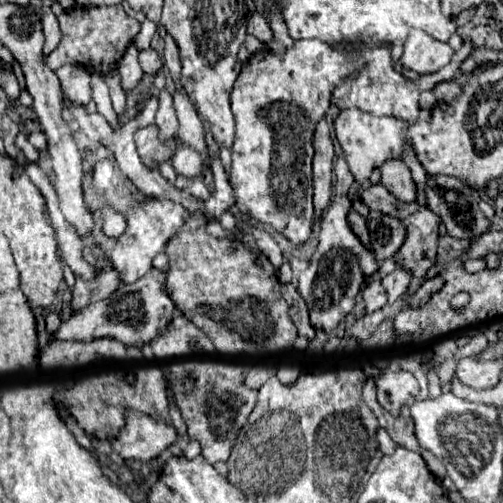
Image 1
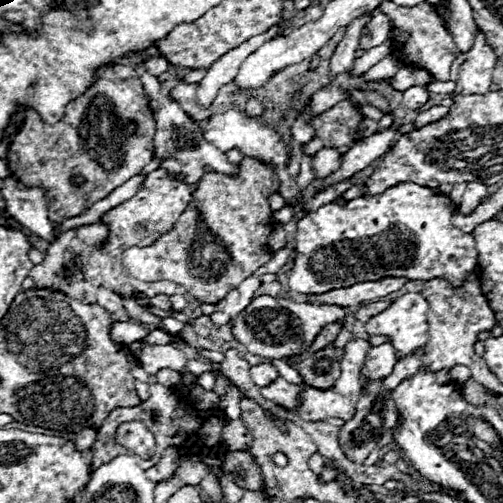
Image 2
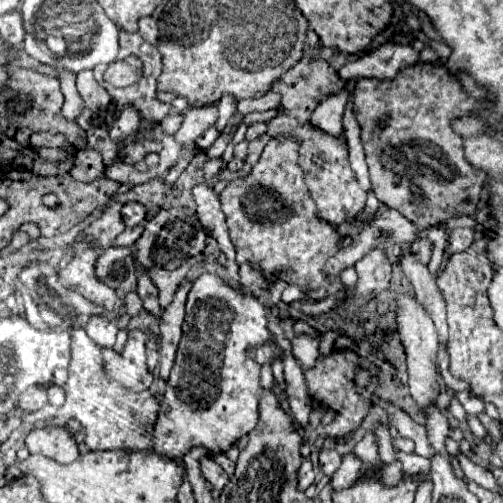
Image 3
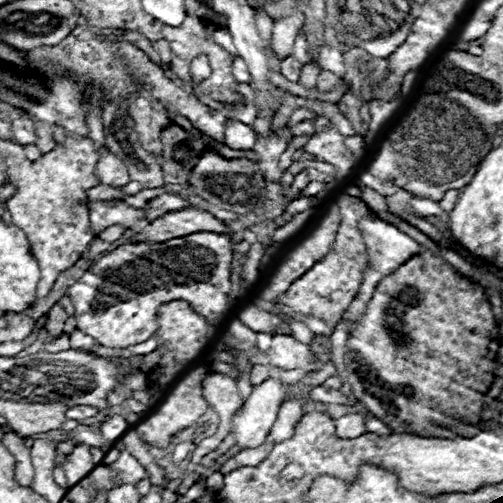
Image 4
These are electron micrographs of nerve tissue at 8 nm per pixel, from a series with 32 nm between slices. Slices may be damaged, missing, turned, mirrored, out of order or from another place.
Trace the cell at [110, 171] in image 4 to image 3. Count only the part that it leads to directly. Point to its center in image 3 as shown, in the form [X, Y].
[103, 330]

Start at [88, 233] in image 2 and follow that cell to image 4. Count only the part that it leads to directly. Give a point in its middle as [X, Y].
[388, 247]

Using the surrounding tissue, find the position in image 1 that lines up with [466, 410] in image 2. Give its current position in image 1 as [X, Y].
[466, 106]

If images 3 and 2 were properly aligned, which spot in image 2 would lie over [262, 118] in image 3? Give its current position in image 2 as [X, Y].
[125, 295]

